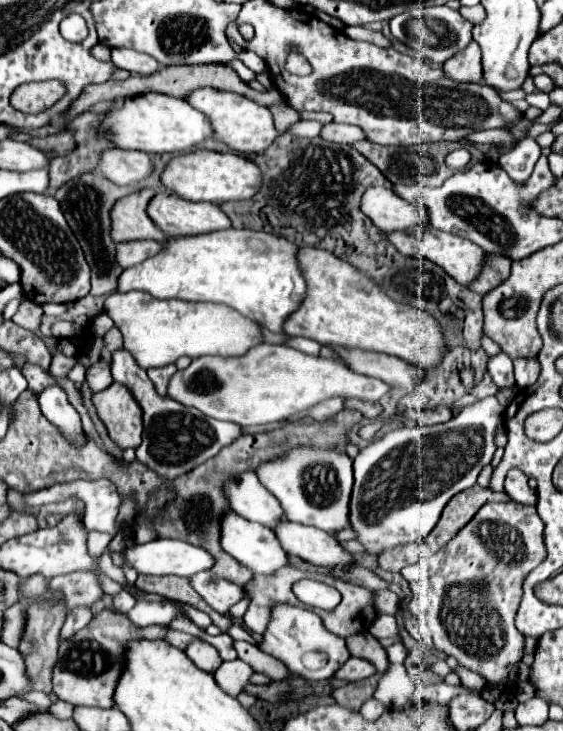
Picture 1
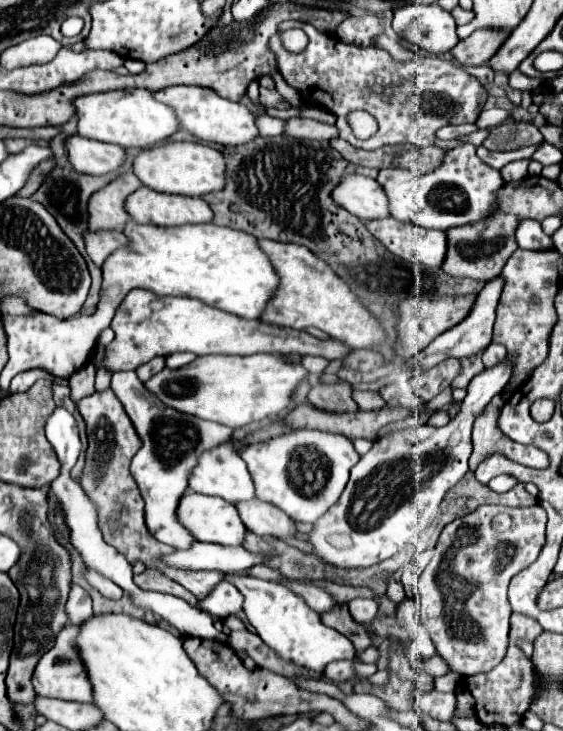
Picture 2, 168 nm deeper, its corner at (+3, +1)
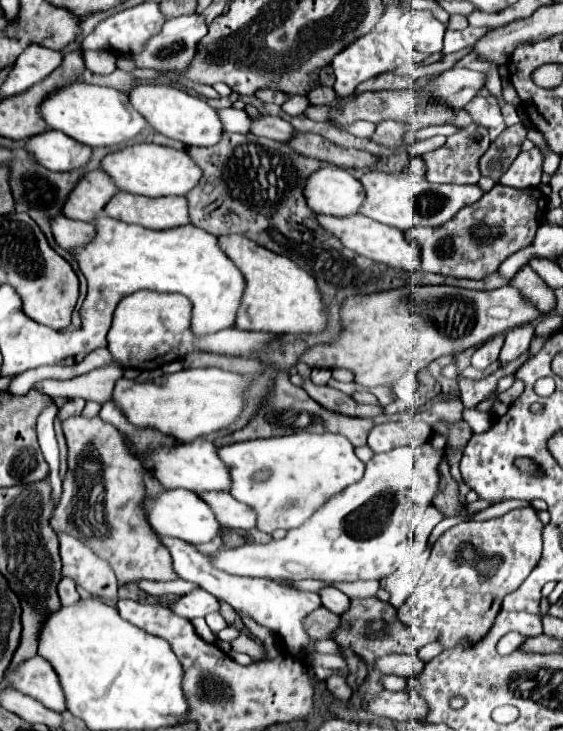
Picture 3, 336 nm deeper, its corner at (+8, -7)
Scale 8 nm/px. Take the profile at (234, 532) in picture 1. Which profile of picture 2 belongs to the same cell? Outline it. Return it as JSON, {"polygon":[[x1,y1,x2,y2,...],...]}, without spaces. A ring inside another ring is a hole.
{"polygon":[[187,492,181,498,179,504,179,522,201,542,213,542,223,546,243,546,247,536,247,526,243,524,239,512,229,502,223,502,223,498,205,496,197,492]]}

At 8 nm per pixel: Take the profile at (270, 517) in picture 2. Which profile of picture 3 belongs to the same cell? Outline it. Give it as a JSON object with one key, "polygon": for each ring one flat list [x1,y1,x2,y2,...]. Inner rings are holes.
{"polygon":[[212,490,212,492,202,492,198,496,212,508,212,512,222,528,240,530,240,532,254,528,254,510,250,510,250,506,234,500,228,492]]}

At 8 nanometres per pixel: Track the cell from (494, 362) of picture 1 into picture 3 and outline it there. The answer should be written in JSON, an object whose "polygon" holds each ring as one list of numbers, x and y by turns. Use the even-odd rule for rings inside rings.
{"polygon":[[494,336,488,342,484,342,480,348,476,348,476,352,472,354,472,366,478,370,486,370,488,366,492,366,494,362,498,362,500,356,500,348,504,344,504,336]]}

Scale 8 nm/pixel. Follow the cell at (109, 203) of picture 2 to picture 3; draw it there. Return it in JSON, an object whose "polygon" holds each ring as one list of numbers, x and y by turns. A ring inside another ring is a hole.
{"polygon":[[102,170,86,172,76,182,72,192,68,194,66,204,62,206,62,214,68,218,74,218,74,220,92,222,94,216,98,216,102,212,106,202,116,192,118,192,118,188,110,180,110,176,106,176,106,172,102,172]]}

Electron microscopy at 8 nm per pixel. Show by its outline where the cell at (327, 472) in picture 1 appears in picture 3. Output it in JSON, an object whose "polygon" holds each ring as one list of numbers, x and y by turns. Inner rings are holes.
{"polygon":[[302,430,280,438,228,444,218,448,218,458,230,470,230,494,256,512,256,528,266,534,278,528,290,530,300,526,320,502,326,502,330,494,358,482,364,474,364,464,356,458,354,446,344,436,328,432,312,434],[262,466,270,468,272,476,268,482,254,482,254,468,260,470],[286,502,294,502,294,508,284,508]]}

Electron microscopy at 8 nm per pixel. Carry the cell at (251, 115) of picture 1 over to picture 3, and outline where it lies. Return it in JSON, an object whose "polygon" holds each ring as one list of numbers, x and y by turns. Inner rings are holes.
{"polygon":[[138,84,128,92,132,106,142,114,150,126,174,140,184,142,186,146,214,146,222,140,222,124,212,106,208,106,200,96,186,90,164,86,164,84]]}

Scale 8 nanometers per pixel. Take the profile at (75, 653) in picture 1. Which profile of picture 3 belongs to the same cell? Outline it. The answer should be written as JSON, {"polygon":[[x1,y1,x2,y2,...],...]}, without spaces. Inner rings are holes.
{"polygon":[[40,656,24,660,14,670,6,670,4,680,18,692,32,696,34,700,38,700,54,712,62,712,66,708,64,694,56,674,52,666]]}

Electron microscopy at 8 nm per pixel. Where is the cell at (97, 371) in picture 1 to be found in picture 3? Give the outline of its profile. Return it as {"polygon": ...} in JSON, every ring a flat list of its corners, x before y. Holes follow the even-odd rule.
{"polygon":[[72,398,72,400,68,400,60,410,58,410,58,420,66,420,66,418,70,418,70,416,76,416,76,414,80,414,82,412,82,408,84,408,84,400,82,398]]}

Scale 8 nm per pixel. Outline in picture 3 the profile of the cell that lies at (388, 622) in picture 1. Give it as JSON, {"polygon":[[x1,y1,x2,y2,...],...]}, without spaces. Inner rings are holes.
{"polygon":[[324,586,324,588,320,588,320,590,318,590,318,596,320,596,322,604,324,604,328,610,332,610,334,614,342,614,342,612,350,606,350,598,348,598,344,592,340,592,338,588,334,588,334,586]]}

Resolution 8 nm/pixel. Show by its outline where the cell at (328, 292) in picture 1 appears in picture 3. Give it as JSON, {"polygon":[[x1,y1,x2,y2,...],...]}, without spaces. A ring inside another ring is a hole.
{"polygon":[[238,234,218,236,218,244,246,280,242,304,236,312,236,328,270,334,302,334,320,332,326,326,326,312,314,278,290,262,290,258,274,254]]}

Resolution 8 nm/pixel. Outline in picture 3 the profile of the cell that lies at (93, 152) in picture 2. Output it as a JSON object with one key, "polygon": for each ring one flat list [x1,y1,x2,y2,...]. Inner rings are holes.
{"polygon":[[46,130,38,136,32,136,24,142,24,150,30,152,40,166,56,172,78,170,90,160,88,146,76,142,74,138,58,130]]}

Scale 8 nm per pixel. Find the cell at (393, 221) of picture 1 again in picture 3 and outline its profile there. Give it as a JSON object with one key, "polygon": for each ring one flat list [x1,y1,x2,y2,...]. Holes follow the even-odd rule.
{"polygon":[[324,166,302,182,306,204,316,214,352,216,362,204,362,184,344,168]]}

